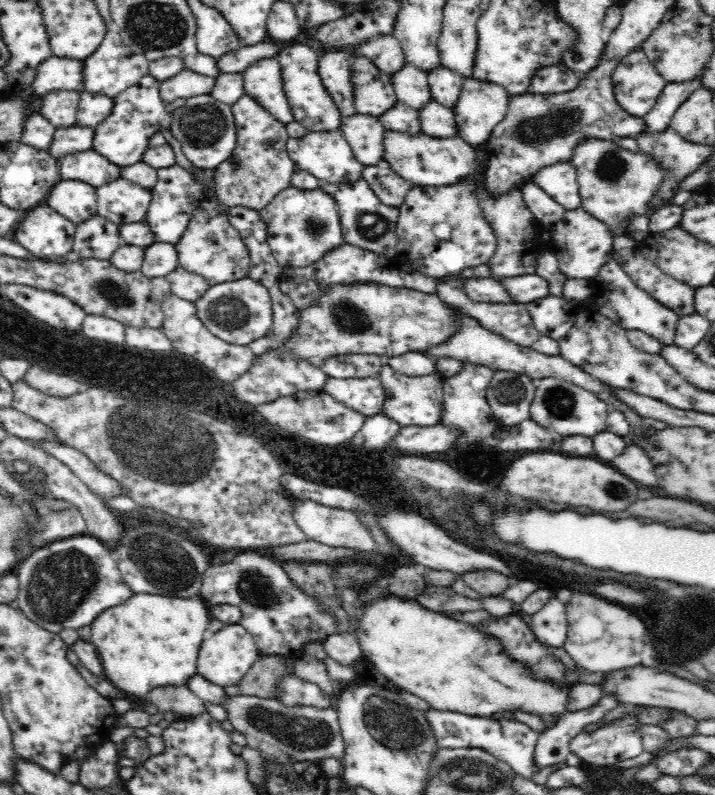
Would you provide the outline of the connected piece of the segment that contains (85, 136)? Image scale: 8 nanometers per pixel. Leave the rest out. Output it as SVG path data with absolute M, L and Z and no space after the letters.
M82 125L57 128L54 132L54 140L48 148L48 152L58 158L60 155L71 155L77 152L92 149L94 129Z

